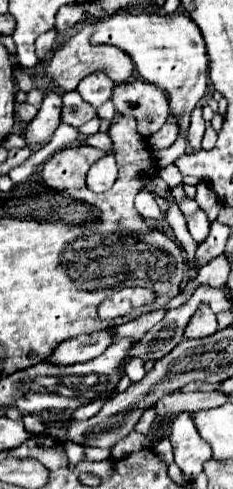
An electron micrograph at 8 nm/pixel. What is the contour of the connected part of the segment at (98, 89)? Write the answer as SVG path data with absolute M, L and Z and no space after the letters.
M94 72L90 76L86 76L80 84L78 84L78 92L86 102L92 102L94 108L102 106L106 100L112 98L112 90L114 90L114 82L104 74L104 72Z

